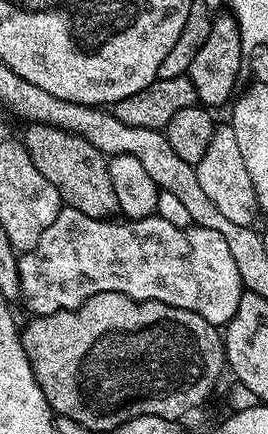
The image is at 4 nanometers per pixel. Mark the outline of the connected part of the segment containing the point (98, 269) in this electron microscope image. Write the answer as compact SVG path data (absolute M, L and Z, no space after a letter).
M63 207L56 222L44 230L40 242L18 258L22 300L30 314L47 316L78 308L96 294L119 292L133 300L155 300L168 306L180 306L200 314L209 324L224 326L236 314L244 291L240 270L228 250L228 242L216 230L193 226L178 229L157 214L129 220L127 218L99 218L80 214L80 210Z

